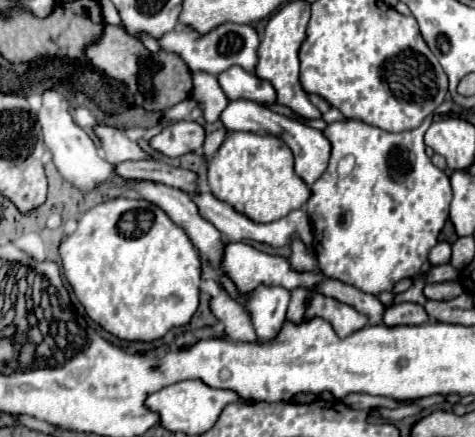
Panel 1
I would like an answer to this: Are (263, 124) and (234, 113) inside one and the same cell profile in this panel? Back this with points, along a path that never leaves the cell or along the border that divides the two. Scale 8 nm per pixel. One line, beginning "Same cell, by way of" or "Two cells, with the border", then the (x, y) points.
Same cell, by way of (255, 113)

